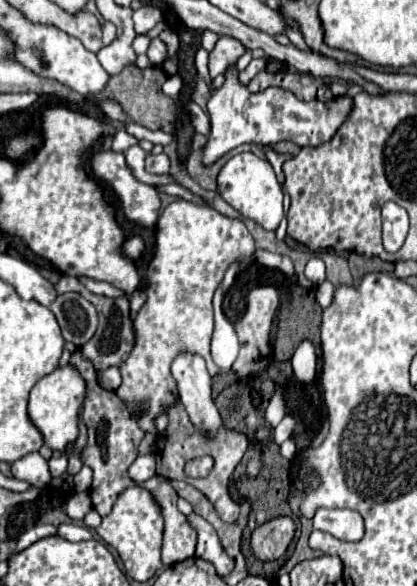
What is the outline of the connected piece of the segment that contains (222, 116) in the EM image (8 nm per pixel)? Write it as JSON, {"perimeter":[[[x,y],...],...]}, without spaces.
{"perimeter":[[[236,67],[226,71],[226,83],[222,89],[218,89],[210,101],[208,101],[208,115],[210,115],[210,133],[202,147],[202,165],[210,167],[220,157],[224,157],[228,151],[244,145],[254,143],[260,147],[272,147],[280,141],[292,141],[298,147],[304,145],[322,145],[330,141],[338,131],[338,127],[344,123],[348,109],[352,109],[352,99],[348,97],[336,97],[330,102],[300,101],[294,93],[280,89],[280,87],[268,87],[260,93],[250,93],[244,85],[238,81]]]}

